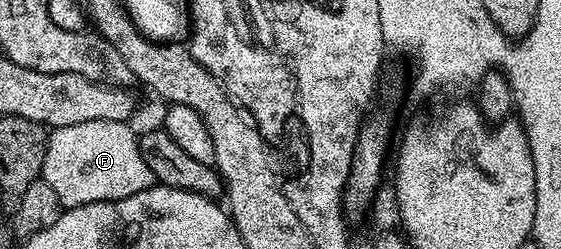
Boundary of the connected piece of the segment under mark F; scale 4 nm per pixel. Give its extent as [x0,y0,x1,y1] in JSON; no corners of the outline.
[42,120,157,209]

